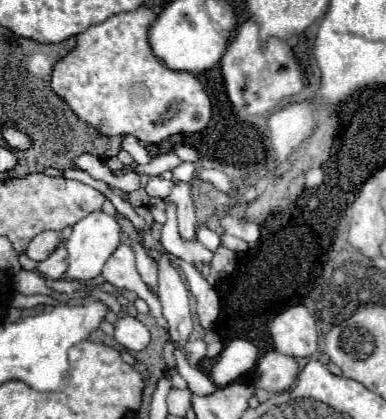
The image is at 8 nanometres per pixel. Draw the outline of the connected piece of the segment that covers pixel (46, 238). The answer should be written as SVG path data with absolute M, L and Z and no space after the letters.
M45 230L45 232L37 234L37 236L29 242L29 246L27 246L27 256L29 256L31 260L45 260L45 258L53 252L53 248L57 246L57 242L59 242L59 234L53 232L53 230Z

